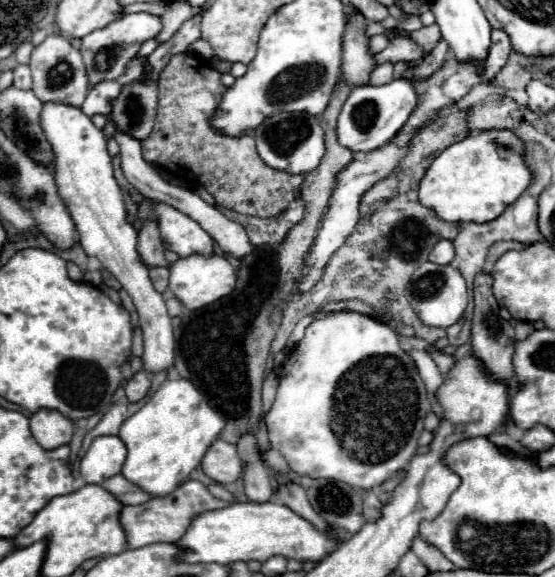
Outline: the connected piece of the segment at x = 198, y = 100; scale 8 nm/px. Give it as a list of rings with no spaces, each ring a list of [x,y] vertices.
[[[191,52],[175,54],[159,76],[159,108],[153,132],[141,142],[143,158],[149,164],[159,164],[177,178],[193,180],[203,186],[221,208],[235,210],[247,216],[281,214],[297,198],[297,188],[303,176],[277,172],[269,168],[255,150],[253,136],[221,136],[209,128],[209,114],[221,102],[225,86],[219,82],[219,72],[201,64]]]

